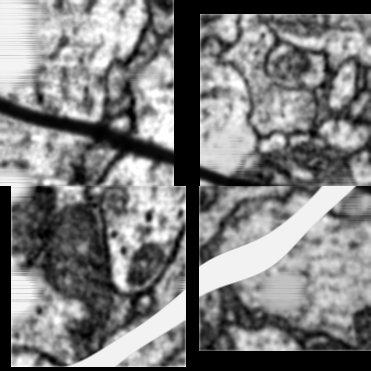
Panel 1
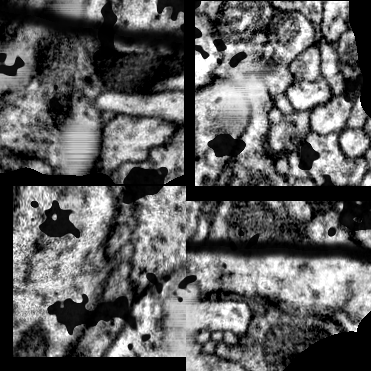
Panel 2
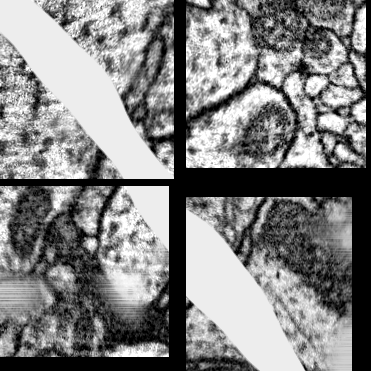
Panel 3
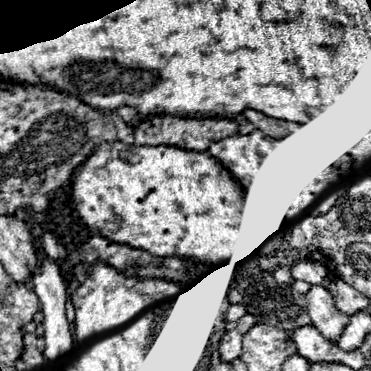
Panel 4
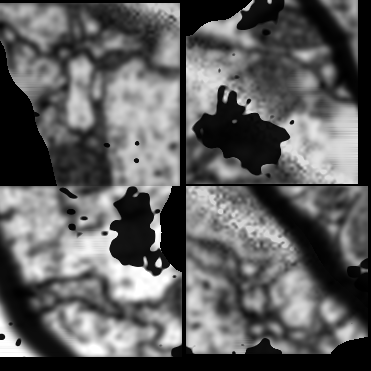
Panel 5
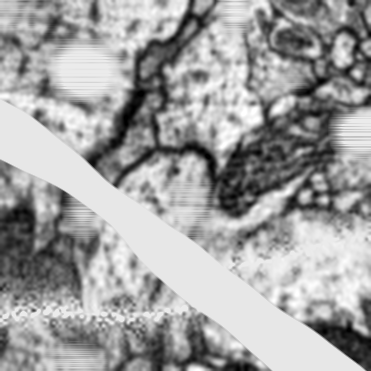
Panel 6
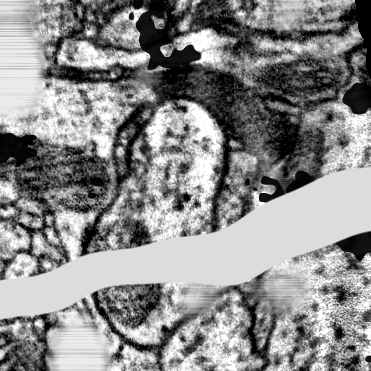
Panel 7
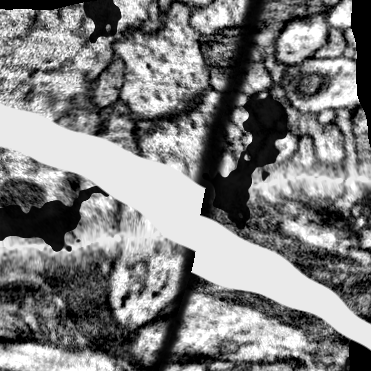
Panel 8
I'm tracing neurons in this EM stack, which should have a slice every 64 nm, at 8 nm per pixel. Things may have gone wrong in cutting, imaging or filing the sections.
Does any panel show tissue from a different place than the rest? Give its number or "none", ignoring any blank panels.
none

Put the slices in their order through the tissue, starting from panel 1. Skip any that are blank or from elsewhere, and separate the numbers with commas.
1, 6, 5, 4, 2, 3, 7, 8

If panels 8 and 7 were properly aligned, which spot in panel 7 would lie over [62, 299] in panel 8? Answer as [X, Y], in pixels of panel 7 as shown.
[263, 103]

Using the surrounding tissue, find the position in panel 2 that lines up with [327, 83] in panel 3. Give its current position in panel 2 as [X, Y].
[291, 76]

